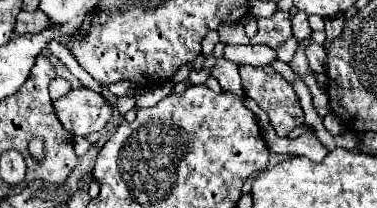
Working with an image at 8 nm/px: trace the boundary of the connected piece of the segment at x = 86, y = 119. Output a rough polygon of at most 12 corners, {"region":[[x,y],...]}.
{"region":[[88,87],[54,101],[76,137],[104,129],[114,111]]}

